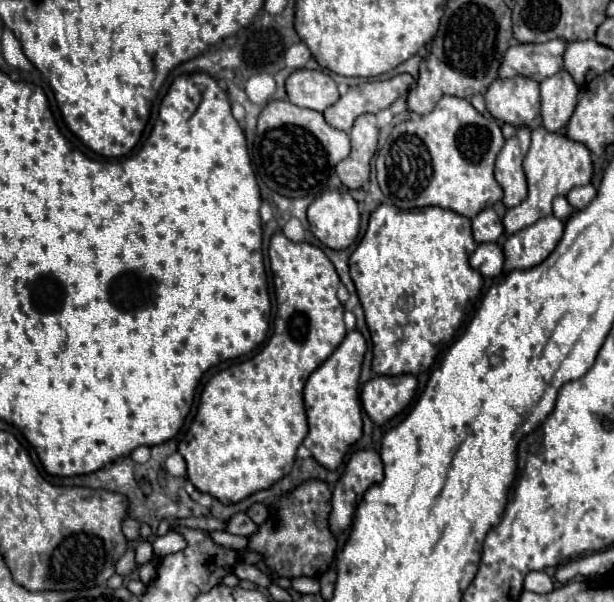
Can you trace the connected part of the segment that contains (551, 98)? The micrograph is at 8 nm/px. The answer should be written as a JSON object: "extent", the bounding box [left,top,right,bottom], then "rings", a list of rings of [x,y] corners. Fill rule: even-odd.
{"extent":[540,69,578,131],"rings":[[[564,69],[540,83],[542,121],[548,131],[560,131],[568,123],[578,103],[578,93],[578,85]]]}

